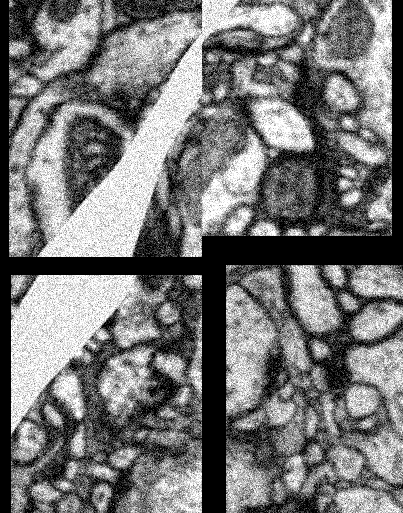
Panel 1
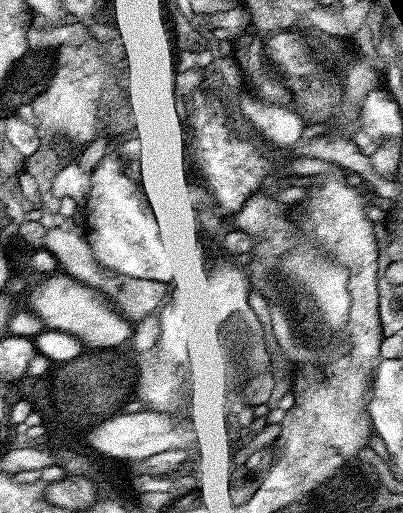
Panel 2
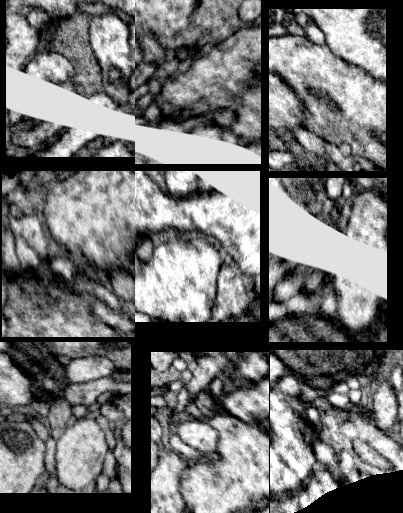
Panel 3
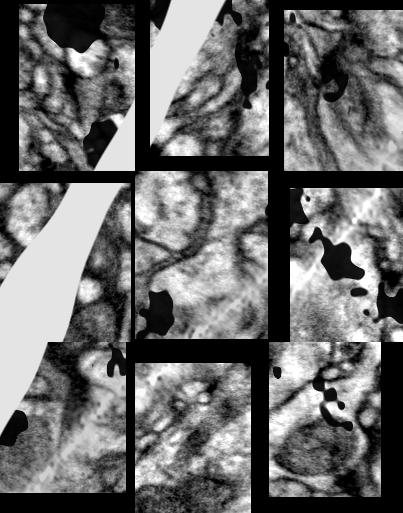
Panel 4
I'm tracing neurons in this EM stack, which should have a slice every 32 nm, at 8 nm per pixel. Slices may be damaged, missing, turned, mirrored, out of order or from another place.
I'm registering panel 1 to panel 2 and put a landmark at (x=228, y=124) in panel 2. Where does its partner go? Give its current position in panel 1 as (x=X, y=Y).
(x=101, y=410)

